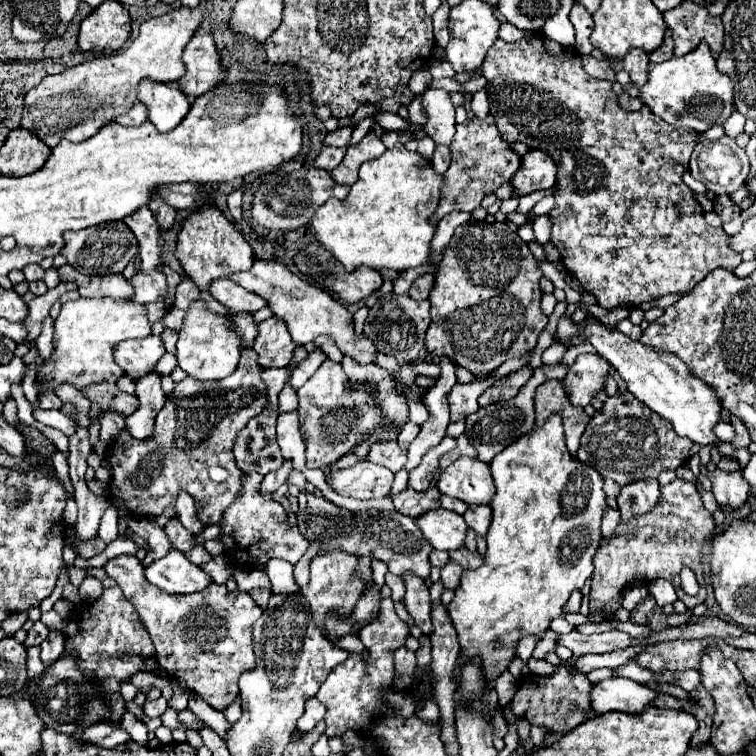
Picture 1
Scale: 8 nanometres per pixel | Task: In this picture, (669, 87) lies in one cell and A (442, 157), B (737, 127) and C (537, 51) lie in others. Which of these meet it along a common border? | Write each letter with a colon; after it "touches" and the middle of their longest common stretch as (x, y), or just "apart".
A: apart
B: touches (728, 116)
C: touches (668, 122)

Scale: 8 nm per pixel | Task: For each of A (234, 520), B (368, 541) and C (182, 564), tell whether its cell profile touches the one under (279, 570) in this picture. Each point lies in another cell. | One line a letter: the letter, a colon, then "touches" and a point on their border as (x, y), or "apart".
A: touches (277, 558)
B: touches (295, 577)
C: apart

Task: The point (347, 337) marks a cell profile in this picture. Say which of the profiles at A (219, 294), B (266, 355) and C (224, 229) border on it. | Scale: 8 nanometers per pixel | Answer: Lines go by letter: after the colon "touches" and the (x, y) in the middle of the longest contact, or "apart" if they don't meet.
A: touches (249, 290)
B: touches (287, 328)
C: touches (242, 271)

